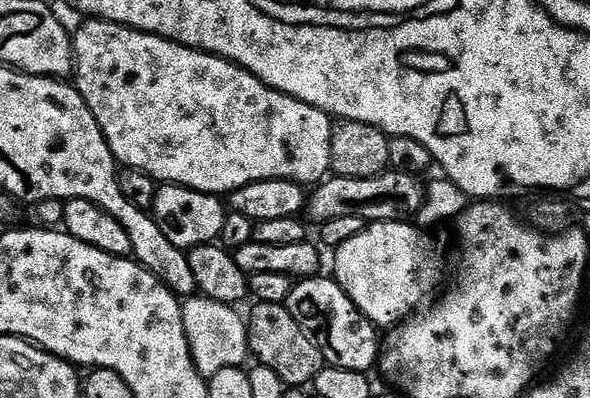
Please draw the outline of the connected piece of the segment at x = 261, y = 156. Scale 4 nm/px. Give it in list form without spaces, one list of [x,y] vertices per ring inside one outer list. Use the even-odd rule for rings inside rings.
[[[90,18],[72,36],[75,56],[75,86],[77,92],[85,98],[99,129],[105,135],[107,145],[113,150],[113,157],[118,164],[134,171],[147,173],[151,178],[165,185],[190,187],[192,191],[204,191],[207,195],[224,196],[226,193],[238,191],[259,181],[268,179],[286,179],[302,185],[316,184],[324,180],[331,171],[331,137],[334,120],[324,111],[315,109],[290,95],[271,89],[263,81],[259,81],[251,72],[244,71],[236,63],[228,59],[220,59],[218,55],[209,55],[206,51],[196,51],[193,47],[184,47],[182,43],[173,43],[161,35],[151,35],[148,31],[137,31],[134,27],[125,27],[122,23],[106,23],[103,19]]]

